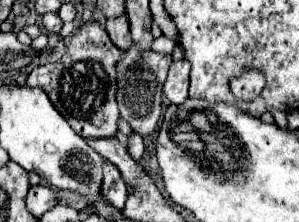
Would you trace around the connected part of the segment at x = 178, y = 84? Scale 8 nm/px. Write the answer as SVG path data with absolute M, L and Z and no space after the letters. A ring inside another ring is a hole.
M178 60L170 66L164 82L164 94L170 102L182 104L188 98L188 76L190 76L188 60Z

